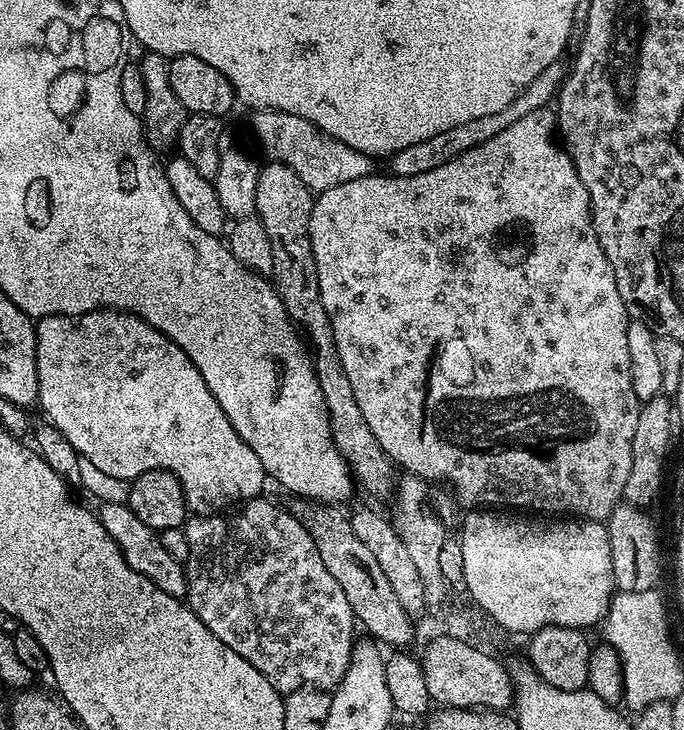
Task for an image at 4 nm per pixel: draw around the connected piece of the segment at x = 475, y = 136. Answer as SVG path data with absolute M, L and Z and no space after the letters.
M557 62L546 66L546 70L542 70L542 74L538 74L538 78L534 78L534 82L530 82L530 86L521 90L518 98L514 98L514 102L510 102L510 106L506 106L506 110L498 110L498 114L485 114L483 118L474 118L471 122L462 122L462 126L453 126L450 130L442 130L442 134L434 134L434 138L422 138L422 142L414 142L414 146L406 146L404 150L393 152L390 157L391 175L426 174L426 170L435 170L438 166L450 162L450 158L458 158L458 154L462 154L474 146L482 146L482 142L490 142L490 138L494 138L494 134L502 134L502 130L506 130L506 126L514 126L514 122L518 122L518 118L524 117L525 114L530 114L530 110L549 107L555 101L560 86L564 82L566 68L565 65L564 68L562 65L563 63Z

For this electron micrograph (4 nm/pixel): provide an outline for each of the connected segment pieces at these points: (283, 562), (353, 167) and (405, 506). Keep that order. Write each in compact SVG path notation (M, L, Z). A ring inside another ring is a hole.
M257 498L247 501L243 507L236 510L241 510L241 512L189 515L183 527L186 542L190 542L190 554L184 570L188 579L186 603L193 614L206 626L206 630L210 630L214 638L218 638L218 642L230 646L234 654L242 654L242 658L246 658L246 662L250 662L250 666L254 666L254 670L261 672L282 694L296 692L300 688L335 689L340 679L346 674L346 666L350 666L350 654L354 645L352 631L358 628L357 619L352 614L350 603L346 600L346 594L342 592L341 586L323 566L321 555L318 554L318 549L314 544L314 538L307 532L306 526L287 507L279 508L278 505L271 504L270 501L264 499Z
M256 110L251 115L252 132L265 157L269 161L280 161L294 170L313 193L319 194L334 186L342 186L342 182L373 175L373 157L346 146L346 142L338 138L328 136L318 125L306 118L298 118L298 114Z
M411 474L403 475L396 485L396 491L392 502L394 512L390 514L395 533L406 545L405 559L415 566L421 575L423 590L425 591L426 604L430 610L442 607L448 600L448 580L444 576L444 568L440 564L442 550L446 542L446 530L443 519L430 505L424 506L428 496L427 481L423 477ZM444 525L444 526L443 526Z

